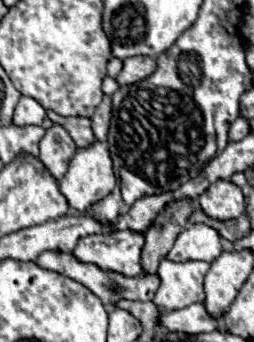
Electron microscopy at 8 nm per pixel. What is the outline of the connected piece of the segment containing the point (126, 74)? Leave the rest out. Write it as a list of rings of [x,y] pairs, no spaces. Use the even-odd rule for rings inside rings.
[[[134,56],[130,60],[124,60],[124,68],[118,74],[118,84],[136,84],[138,80],[144,80],[146,76],[150,76],[150,72],[154,72],[154,68],[158,68],[156,58],[150,56]]]

